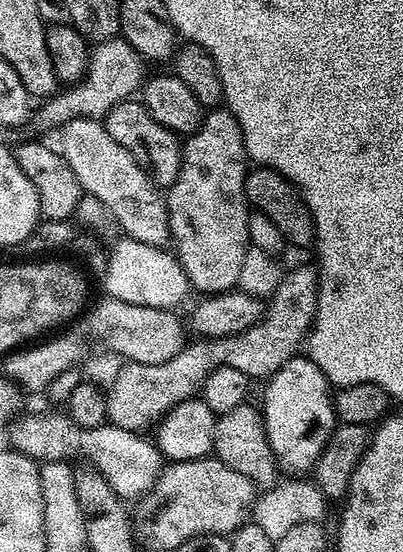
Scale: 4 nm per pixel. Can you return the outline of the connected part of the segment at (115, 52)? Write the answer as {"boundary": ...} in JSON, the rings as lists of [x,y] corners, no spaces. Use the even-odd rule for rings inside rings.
{"boundary":[[[118,36],[105,42],[98,42],[92,47],[89,55],[89,67],[80,82],[70,85],[69,90],[58,93],[52,100],[45,100],[41,106],[32,111],[31,126],[37,130],[53,130],[67,124],[76,118],[104,119],[111,108],[119,103],[132,99],[140,91],[147,77],[147,63],[144,58],[127,44],[125,39]]]}

